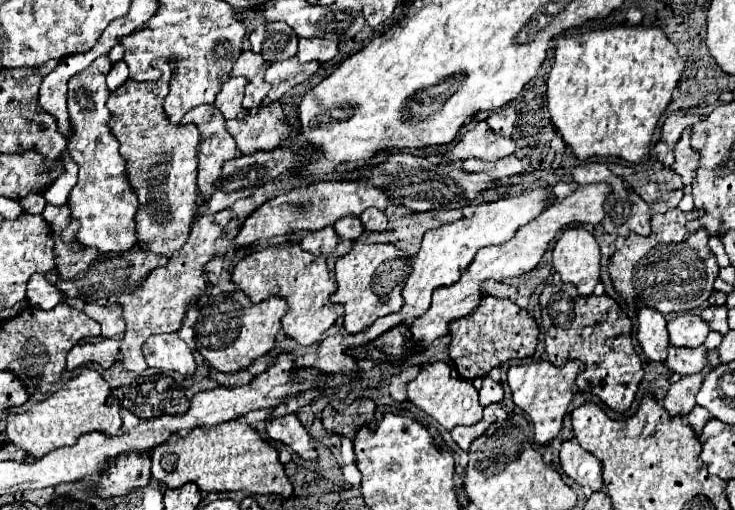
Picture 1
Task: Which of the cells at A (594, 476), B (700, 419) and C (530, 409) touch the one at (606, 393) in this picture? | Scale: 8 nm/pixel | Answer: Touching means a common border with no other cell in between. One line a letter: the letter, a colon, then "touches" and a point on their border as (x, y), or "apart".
A: apart
B: apart
C: touches (566, 363)

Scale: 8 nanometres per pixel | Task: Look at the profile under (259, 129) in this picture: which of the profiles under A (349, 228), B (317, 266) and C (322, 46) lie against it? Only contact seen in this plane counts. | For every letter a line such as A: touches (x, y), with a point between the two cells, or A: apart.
A: apart
B: apart
C: apart

